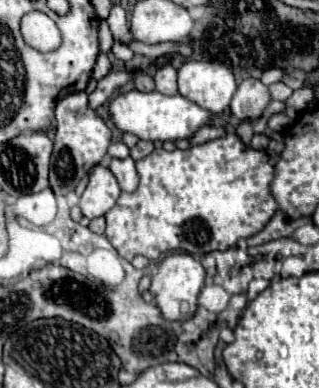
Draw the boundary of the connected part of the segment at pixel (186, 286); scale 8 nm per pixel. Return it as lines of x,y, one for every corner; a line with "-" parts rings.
172,253
162,259
158,265
158,273
152,277
150,293
154,295
154,301
160,309
160,315
170,321
182,321
186,317
192,317
198,307
198,293
204,287
206,271
200,265
198,259
194,259
188,253

